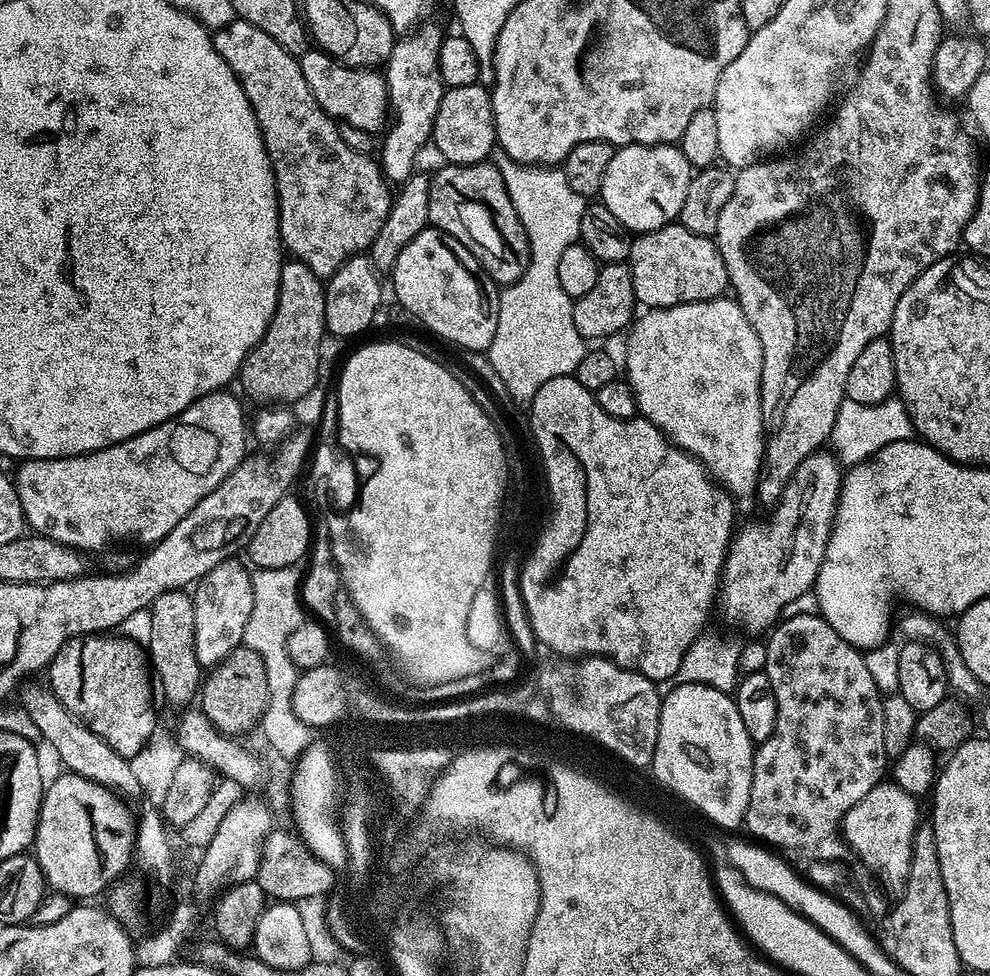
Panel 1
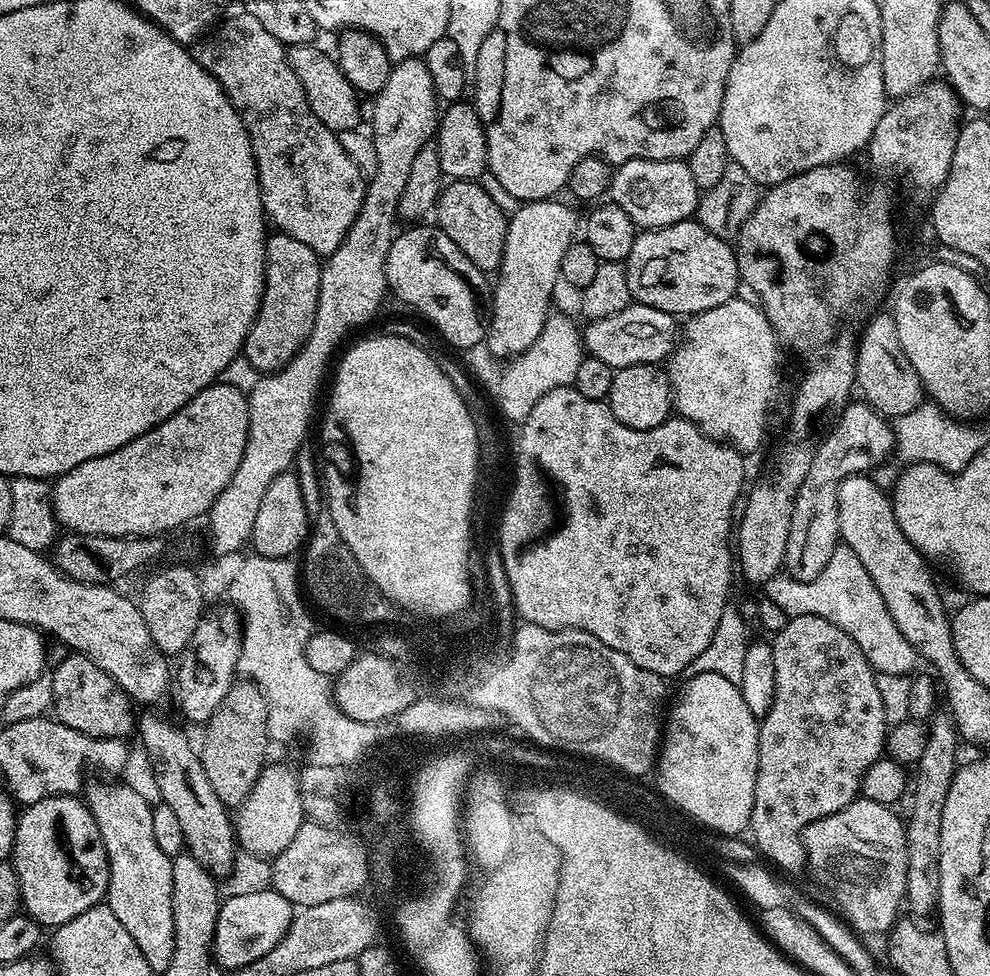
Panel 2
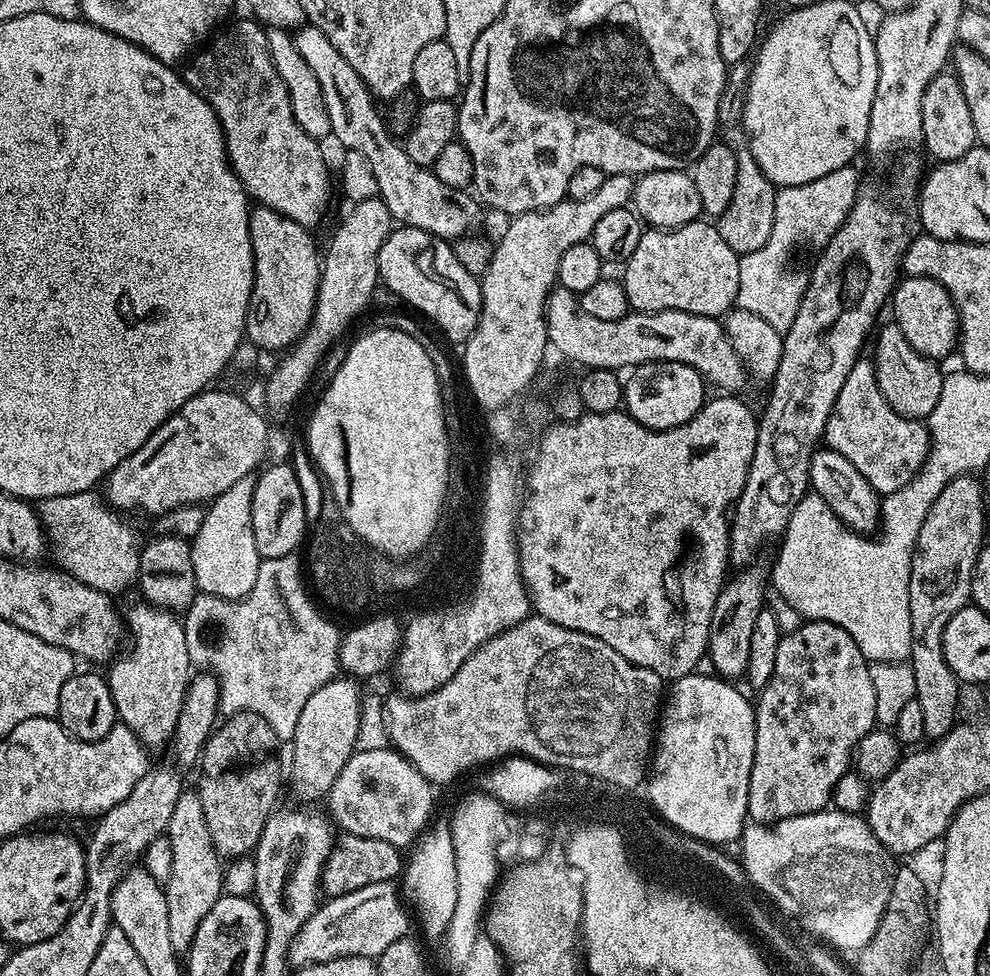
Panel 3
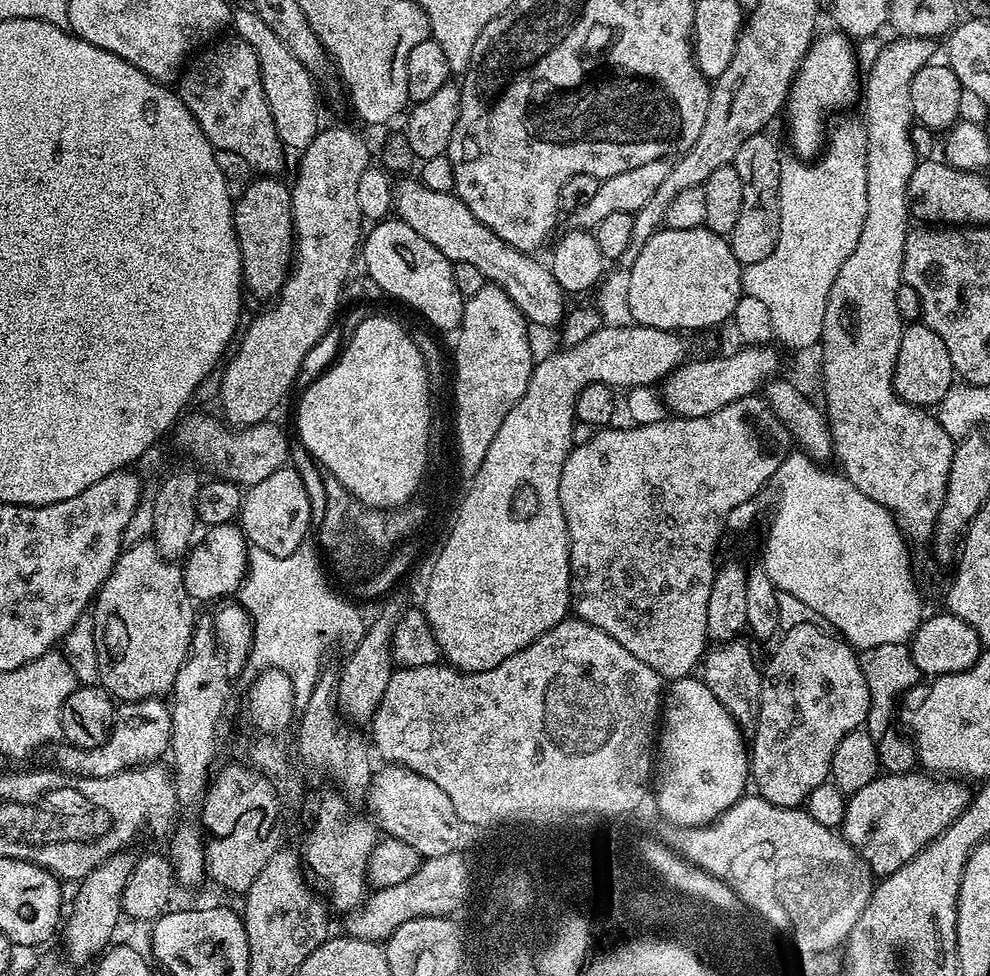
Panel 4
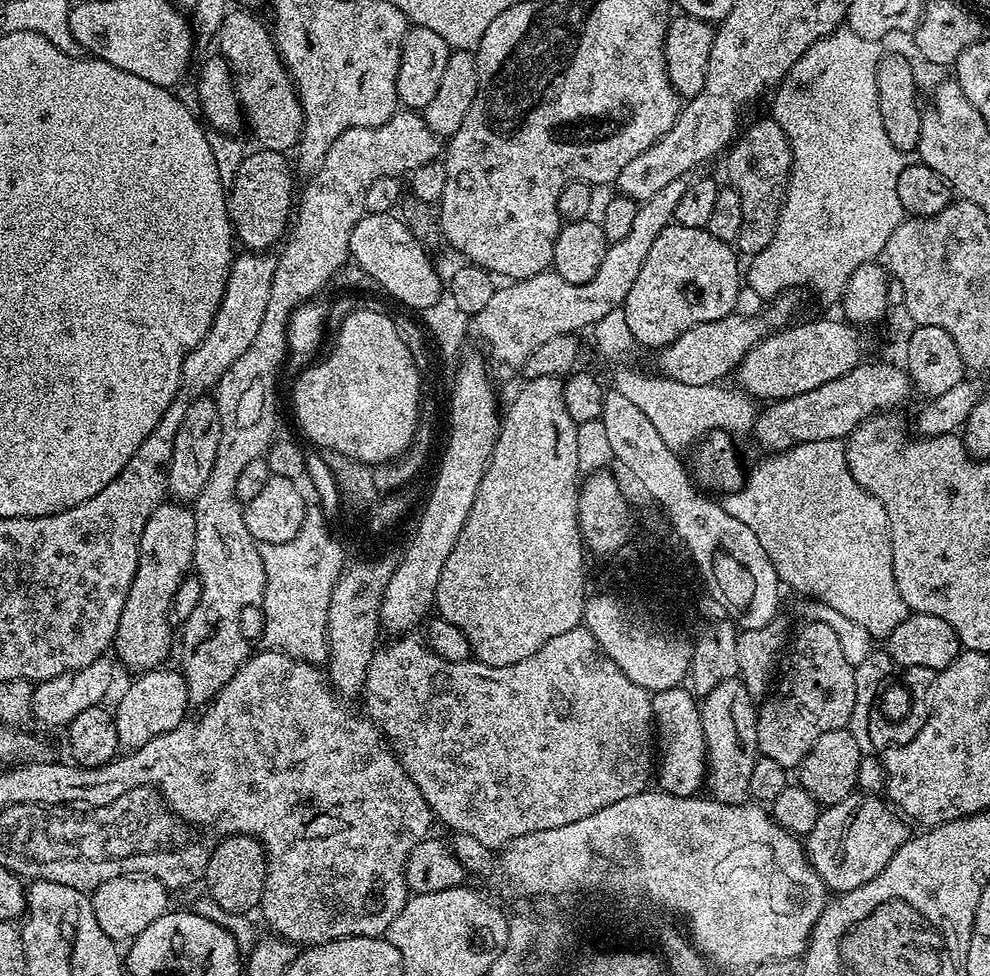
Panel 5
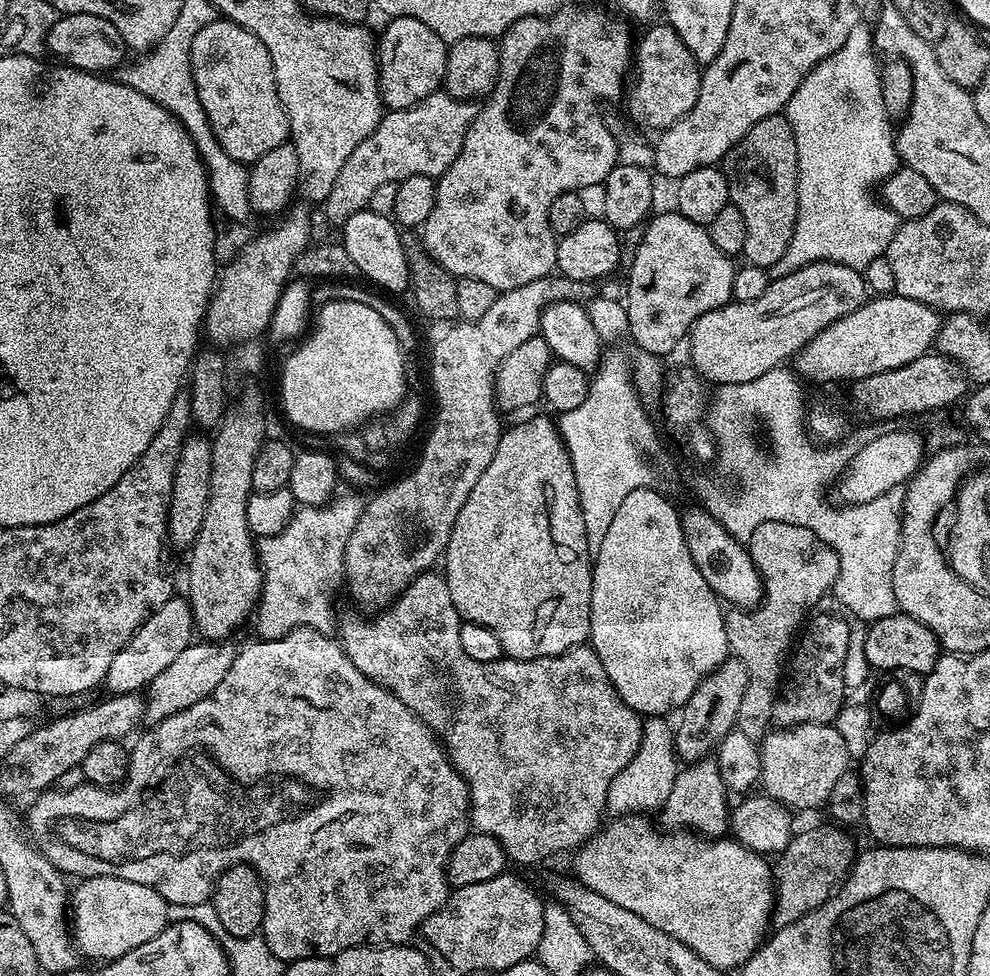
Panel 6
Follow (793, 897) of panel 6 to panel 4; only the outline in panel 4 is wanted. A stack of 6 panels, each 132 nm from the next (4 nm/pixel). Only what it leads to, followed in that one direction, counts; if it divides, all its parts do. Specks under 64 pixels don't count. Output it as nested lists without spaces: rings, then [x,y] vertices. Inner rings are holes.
[[[920,770],[893,776],[881,774],[866,786],[862,786],[862,790],[848,796],[842,835],[849,846],[856,851],[857,856],[864,861],[873,877],[889,876],[894,874],[894,870],[906,866],[910,858],[919,854],[931,840],[938,838],[938,834],[945,832],[964,813],[970,799],[967,786],[969,787],[967,783],[959,779],[937,778],[935,775],[925,774]]]

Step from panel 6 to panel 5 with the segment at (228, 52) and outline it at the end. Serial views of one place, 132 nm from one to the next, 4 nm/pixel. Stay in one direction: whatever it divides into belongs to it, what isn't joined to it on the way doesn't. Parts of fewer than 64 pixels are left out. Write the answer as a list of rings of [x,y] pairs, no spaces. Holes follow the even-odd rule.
[[[228,10],[221,24],[218,35],[219,55],[228,61],[229,68],[236,81],[236,94],[240,98],[240,104],[244,113],[247,127],[252,127],[256,135],[256,144],[261,148],[269,148],[275,152],[291,153],[299,145],[301,136],[304,135],[304,111],[300,105],[300,95],[296,93],[296,86],[288,74],[288,68],[276,49],[276,41],[267,23],[264,24],[256,17],[257,13],[252,10]]]

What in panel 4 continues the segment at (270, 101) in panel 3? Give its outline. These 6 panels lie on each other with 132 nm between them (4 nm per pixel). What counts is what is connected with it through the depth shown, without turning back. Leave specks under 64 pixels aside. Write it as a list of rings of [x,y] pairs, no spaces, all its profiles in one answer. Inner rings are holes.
[[[229,36],[229,40],[220,38],[209,43],[185,67],[178,81],[179,98],[198,122],[202,134],[206,134],[213,149],[221,153],[233,152],[253,168],[253,173],[280,174],[286,149],[280,141],[262,90],[258,54],[254,54],[254,46],[241,36]]]

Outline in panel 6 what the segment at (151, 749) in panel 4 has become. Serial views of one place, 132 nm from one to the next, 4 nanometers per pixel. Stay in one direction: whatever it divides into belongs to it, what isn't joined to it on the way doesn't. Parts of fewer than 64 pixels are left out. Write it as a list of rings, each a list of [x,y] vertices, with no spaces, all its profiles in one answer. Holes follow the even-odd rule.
[[[193,642],[189,644],[162,674],[158,674],[147,686],[142,717],[145,725],[151,726],[194,706],[194,702],[202,702],[226,678],[226,670],[234,666],[237,645],[232,642]]]

